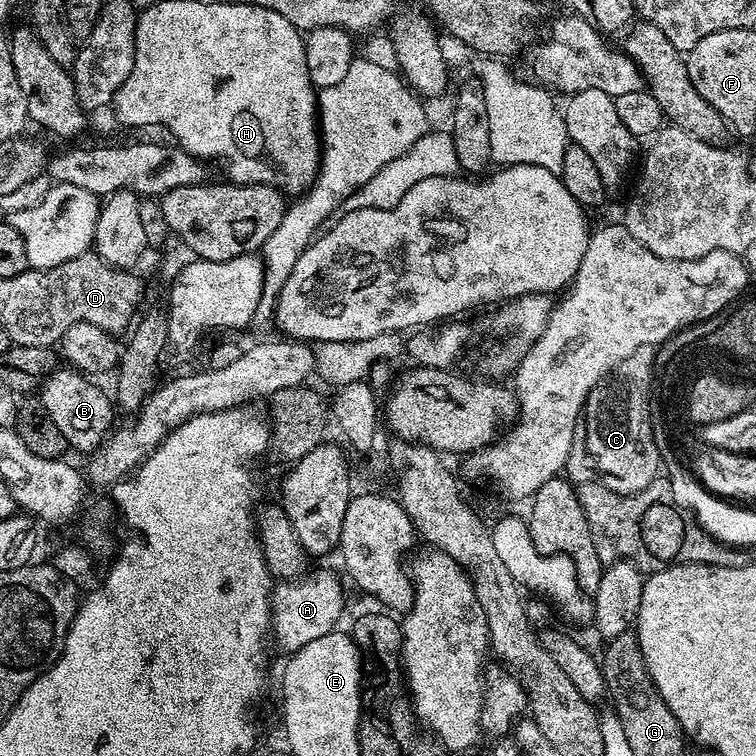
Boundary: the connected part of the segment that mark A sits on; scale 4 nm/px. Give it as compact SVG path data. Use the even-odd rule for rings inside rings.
M316 572L305 575L303 578L288 578L277 583L272 590L272 636L274 644L284 651L284 654L297 652L302 646L306 646L326 634L337 631L340 615L344 612L344 588L340 580L332 572Z

